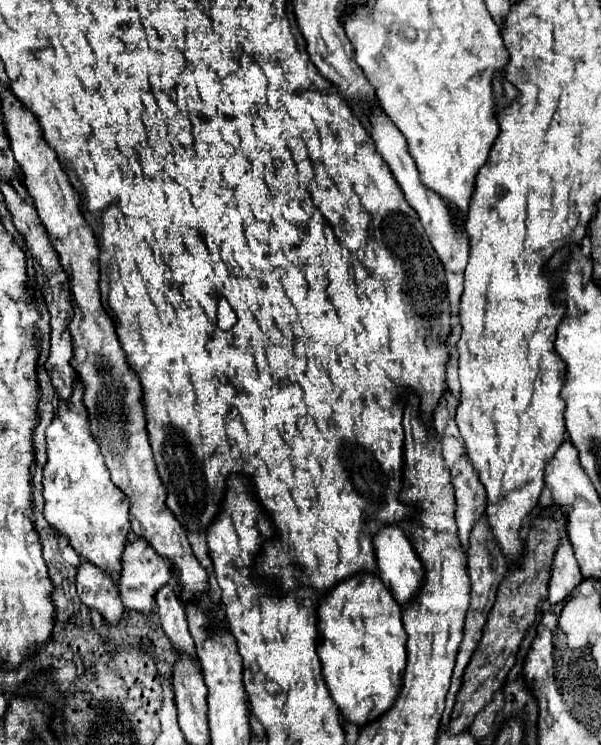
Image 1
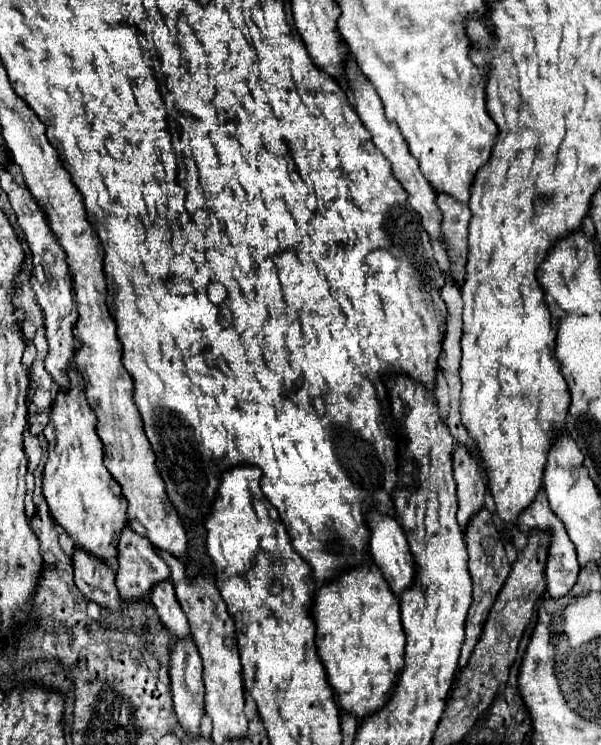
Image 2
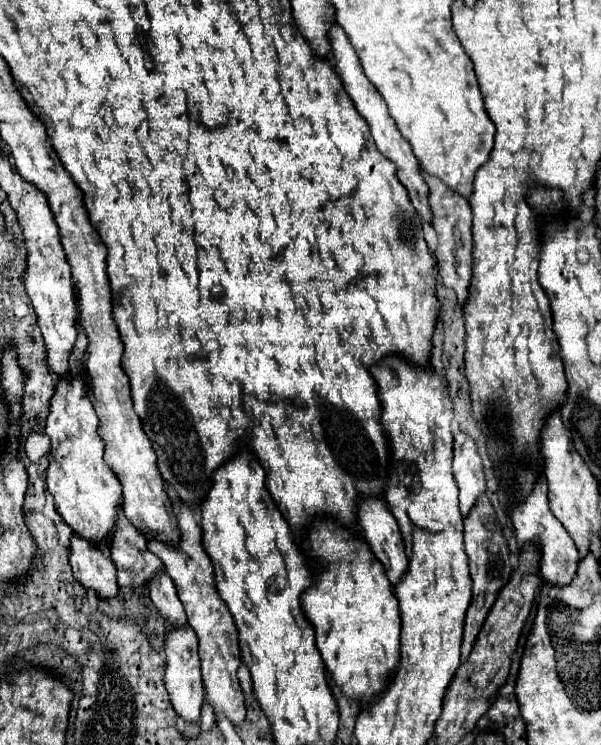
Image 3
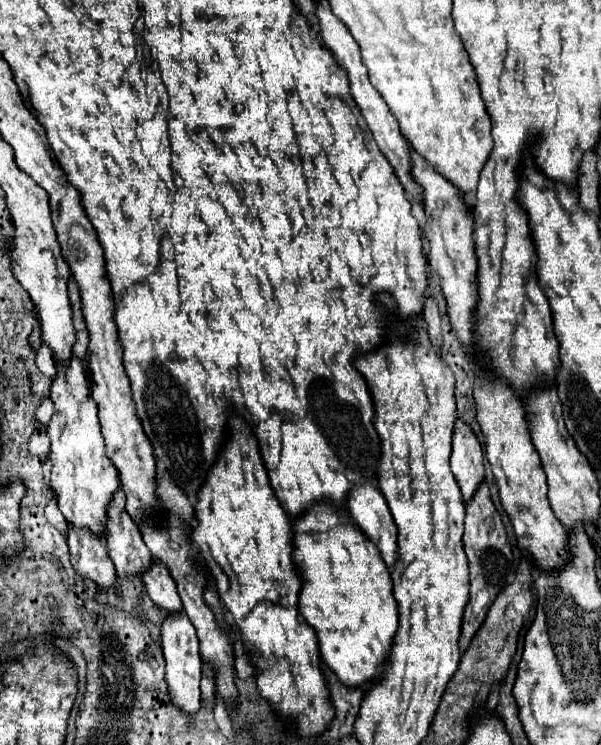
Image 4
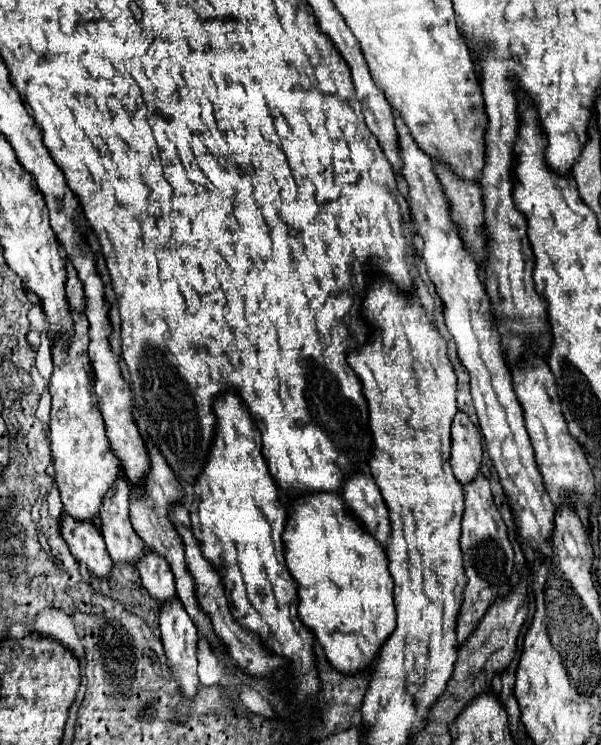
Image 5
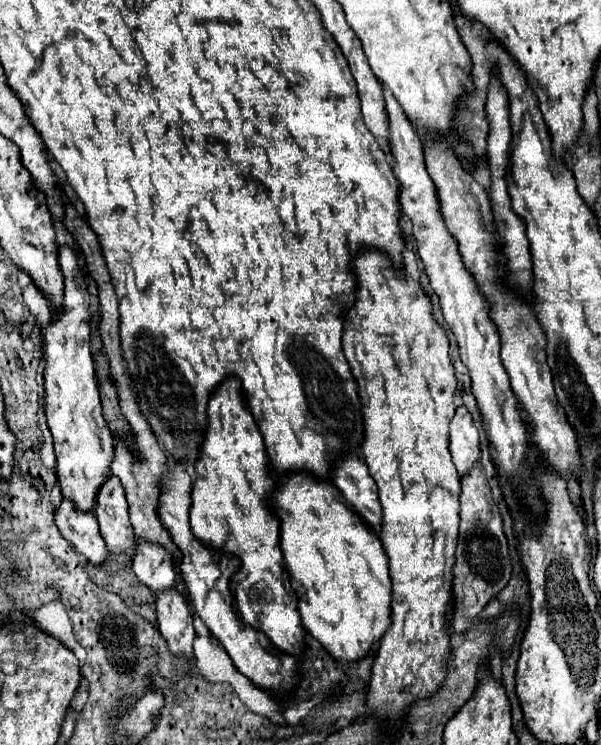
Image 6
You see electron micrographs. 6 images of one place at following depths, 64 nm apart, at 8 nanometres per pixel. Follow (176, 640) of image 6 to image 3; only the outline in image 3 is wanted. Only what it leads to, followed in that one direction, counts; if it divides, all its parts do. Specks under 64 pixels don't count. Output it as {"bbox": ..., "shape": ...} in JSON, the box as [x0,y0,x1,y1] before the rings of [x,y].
{"bbox":[164,624,204,722],"shape":[[[188,624],[180,626],[180,628],[170,628],[164,636],[164,654],[166,654],[164,684],[170,694],[170,702],[180,718],[184,718],[186,722],[196,722],[200,718],[200,708],[204,704],[204,688],[202,688],[196,632]]]}

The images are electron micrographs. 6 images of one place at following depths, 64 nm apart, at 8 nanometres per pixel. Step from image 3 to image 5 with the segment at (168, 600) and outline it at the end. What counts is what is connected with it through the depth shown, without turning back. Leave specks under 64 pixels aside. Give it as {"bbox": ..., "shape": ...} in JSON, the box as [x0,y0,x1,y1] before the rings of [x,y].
{"bbox":[136,550,176,602],"shape":[[[146,550],[144,556],[136,562],[136,570],[140,574],[144,588],[150,592],[150,596],[158,598],[160,602],[172,600],[176,596],[174,574],[164,556],[152,550]]]}

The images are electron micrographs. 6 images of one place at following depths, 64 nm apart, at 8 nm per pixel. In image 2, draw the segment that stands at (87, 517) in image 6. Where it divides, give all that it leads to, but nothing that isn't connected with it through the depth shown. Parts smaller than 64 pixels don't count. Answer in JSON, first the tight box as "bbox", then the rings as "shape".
{"bbox":[72,548,120,608],"shape":[[[74,548],[72,564],[74,582],[88,600],[98,602],[100,606],[118,608],[120,594],[114,582],[116,574],[104,560],[96,560],[90,552],[84,552],[84,548]]]}

